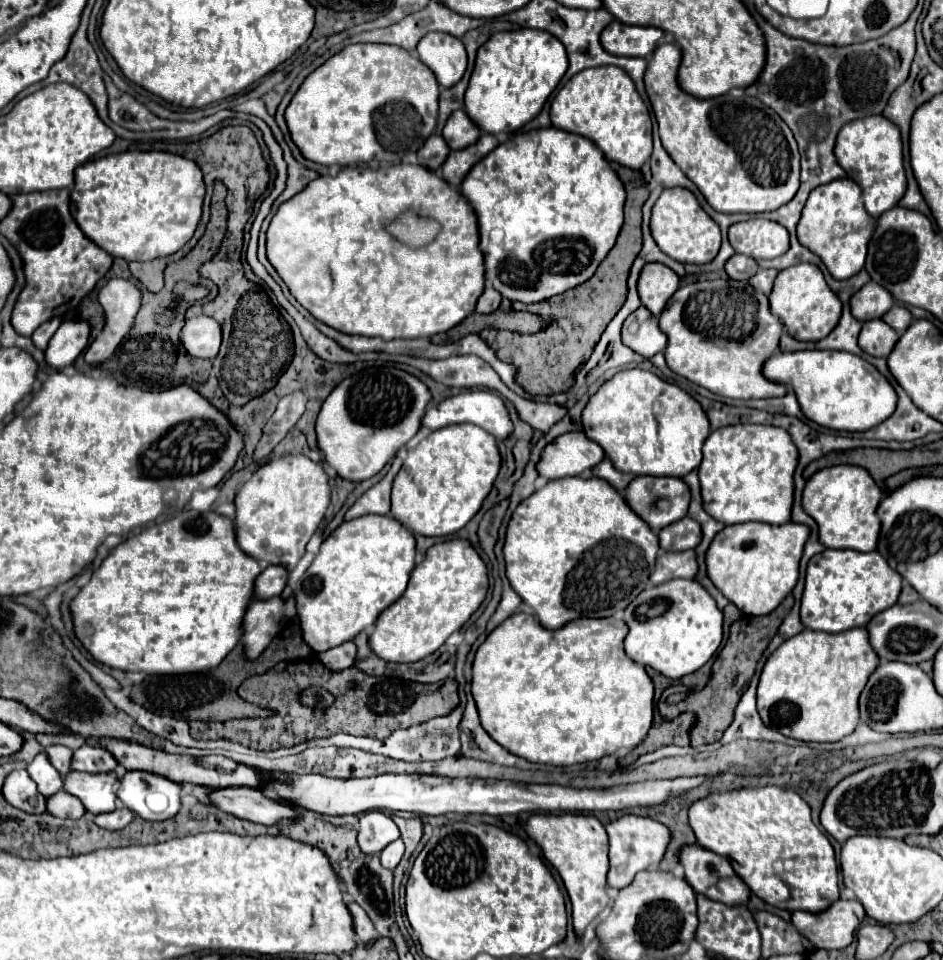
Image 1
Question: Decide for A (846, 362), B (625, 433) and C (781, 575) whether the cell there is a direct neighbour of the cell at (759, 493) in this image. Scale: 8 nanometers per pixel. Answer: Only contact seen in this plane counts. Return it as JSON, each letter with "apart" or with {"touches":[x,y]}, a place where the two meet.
{"A":"apart","B":{"touches":[701,449]},"C":{"touches":[757,521]}}

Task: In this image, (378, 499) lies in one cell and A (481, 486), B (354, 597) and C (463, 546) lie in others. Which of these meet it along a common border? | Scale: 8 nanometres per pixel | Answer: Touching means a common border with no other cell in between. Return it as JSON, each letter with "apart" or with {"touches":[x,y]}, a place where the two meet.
{"A":{"touches":[392,483]},"B":{"touches":[367,514]},"C":"apart"}

